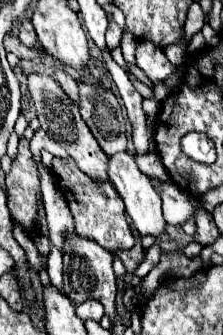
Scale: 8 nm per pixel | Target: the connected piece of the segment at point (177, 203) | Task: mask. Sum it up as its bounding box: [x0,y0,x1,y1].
[160,184,194,226]

